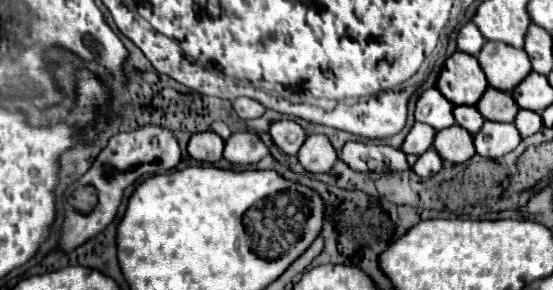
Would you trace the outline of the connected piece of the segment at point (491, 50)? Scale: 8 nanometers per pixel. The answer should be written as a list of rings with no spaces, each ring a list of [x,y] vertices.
[[[488,41],[482,47],[478,63],[486,73],[490,87],[500,91],[512,91],[532,71],[528,55],[522,49],[494,41]]]

